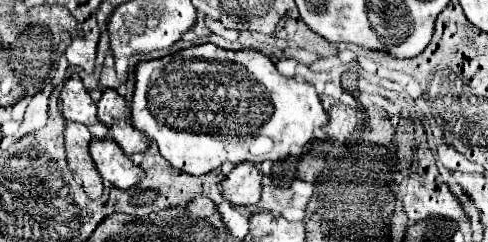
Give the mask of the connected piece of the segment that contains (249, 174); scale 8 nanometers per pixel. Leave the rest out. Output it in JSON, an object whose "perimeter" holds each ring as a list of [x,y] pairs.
{"perimeter":[[[240,164],[222,180],[222,196],[234,206],[252,206],[260,200],[260,182],[258,166]]]}

